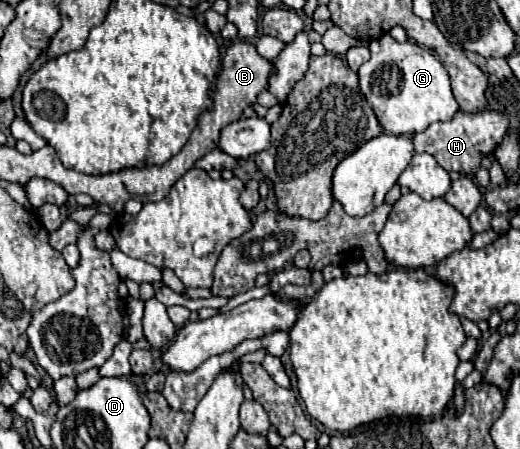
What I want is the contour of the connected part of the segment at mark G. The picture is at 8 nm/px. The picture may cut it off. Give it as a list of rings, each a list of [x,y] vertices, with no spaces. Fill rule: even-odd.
[[[388,34],[370,42],[372,58],[358,70],[360,92],[372,106],[380,126],[390,134],[422,132],[430,122],[452,120],[460,110],[452,88],[448,70],[430,52],[414,42],[396,42]]]

